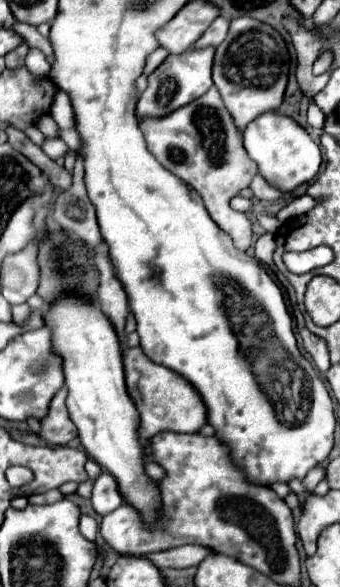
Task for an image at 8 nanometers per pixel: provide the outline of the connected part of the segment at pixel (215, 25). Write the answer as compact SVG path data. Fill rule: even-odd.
M217 16L211 26L203 32L203 36L193 44L193 48L205 48L205 46L217 46L227 38L229 32L229 20L223 16Z

